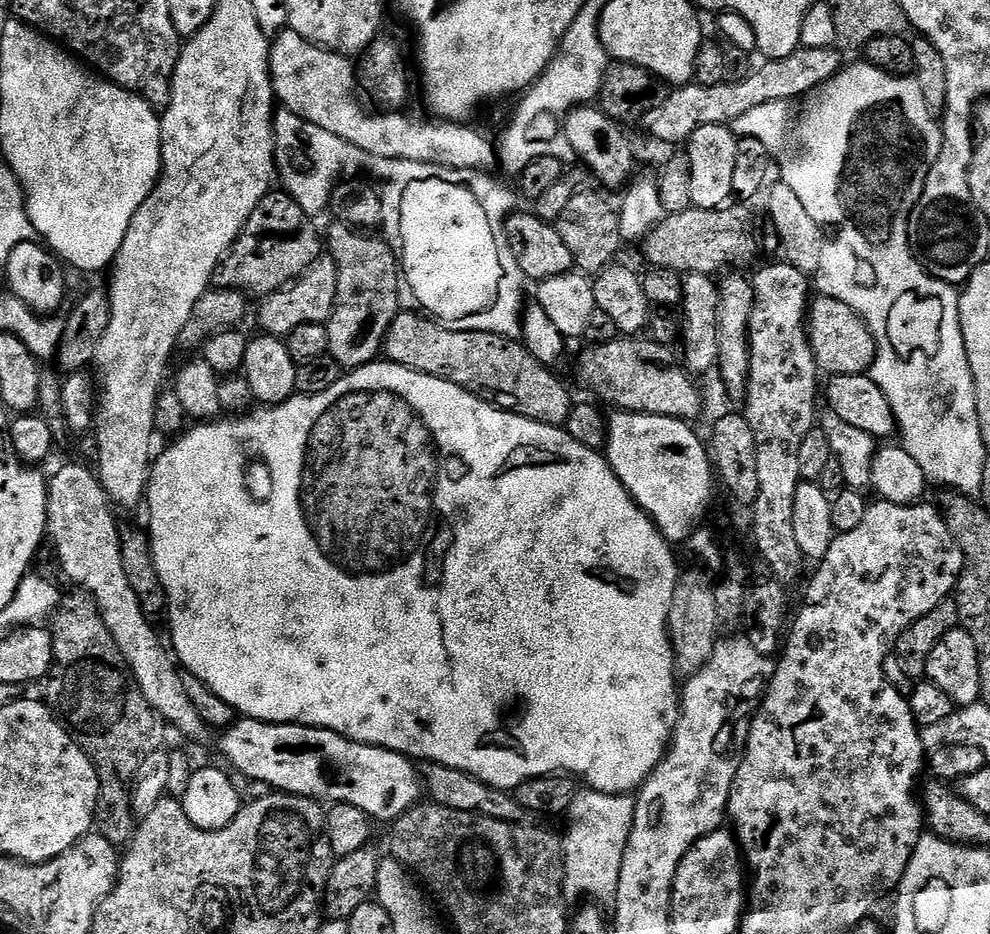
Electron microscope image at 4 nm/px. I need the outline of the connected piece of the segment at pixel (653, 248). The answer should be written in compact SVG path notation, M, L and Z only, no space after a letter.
M725 206L714 212L707 212L701 208L688 208L684 212L673 212L665 215L664 219L648 233L648 260L652 268L665 268L671 272L691 274L697 272L703 276L716 274L719 268L727 264L748 264L756 256L756 232L752 229L752 216L747 207Z

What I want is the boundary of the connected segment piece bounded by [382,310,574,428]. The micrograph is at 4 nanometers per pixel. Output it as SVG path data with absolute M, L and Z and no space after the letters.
M404 310L390 326L382 352L394 363L401 364L401 369L457 384L487 404L503 408L505 412L555 428L567 425L573 397L568 397L567 390L560 384L532 380L533 358L523 343L516 342L498 332L455 332L444 329L435 320Z

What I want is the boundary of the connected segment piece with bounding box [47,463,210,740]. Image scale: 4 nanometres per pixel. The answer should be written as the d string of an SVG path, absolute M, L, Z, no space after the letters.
M87 463L84 464L68 464L65 468L57 470L53 476L47 481L48 485L48 531L47 535L50 540L56 543L56 556L60 559L60 568L69 576L70 579L76 583L77 589L83 590L95 600L96 605L100 608L100 617L106 626L106 630L110 630L110 634L114 638L114 642L118 646L118 650L128 663L128 668L132 671L133 678L138 682L138 690L142 690L142 698L146 698L146 702L150 702L150 706L160 717L164 719L165 725L177 728L182 735L188 740L200 740L207 732L210 732L209 725L205 724L204 719L198 714L198 710L194 710L194 702L190 702L190 698L186 695L186 688L182 686L182 672L178 667L177 661L174 659L173 653L170 651L169 645L160 641L158 633L152 629L153 621L144 615L142 606L138 602L138 594L134 594L134 590L130 590L130 582L126 578L126 570L122 570L122 546L120 545L120 538L122 535L122 528L116 525L117 513L114 511L113 505L110 503L108 495L104 493L104 488L100 484L100 477Z

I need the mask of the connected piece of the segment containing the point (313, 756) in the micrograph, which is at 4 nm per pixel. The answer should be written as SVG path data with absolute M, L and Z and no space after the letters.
M240 718L223 729L221 736L224 737L220 740L220 752L228 759L227 767L237 768L248 779L269 784L267 787L277 792L317 802L333 800L336 804L349 804L360 811L357 813L376 822L396 822L422 800L417 765L409 757L389 752L387 748L358 744L329 728L264 724Z

